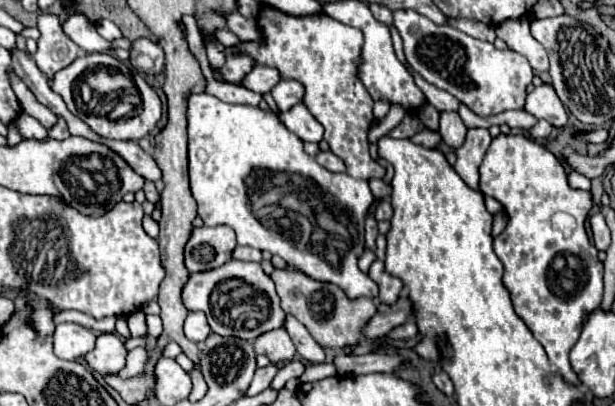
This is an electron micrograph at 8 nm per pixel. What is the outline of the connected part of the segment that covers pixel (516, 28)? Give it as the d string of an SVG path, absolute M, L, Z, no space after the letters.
M522 16L516 20L504 20L496 26L496 36L502 38L510 50L528 58L534 72L548 70L548 54L544 46L530 34L532 16Z

